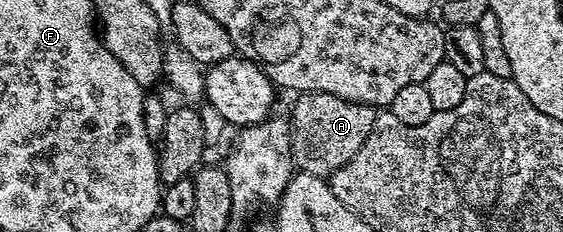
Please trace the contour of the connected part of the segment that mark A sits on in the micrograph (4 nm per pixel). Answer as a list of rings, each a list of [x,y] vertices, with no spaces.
[[[330,94],[296,95],[297,103],[291,113],[291,152],[293,165],[302,174],[328,179],[339,168],[346,166],[363,148],[363,140],[371,136],[373,121],[378,111],[351,100],[336,98]]]

